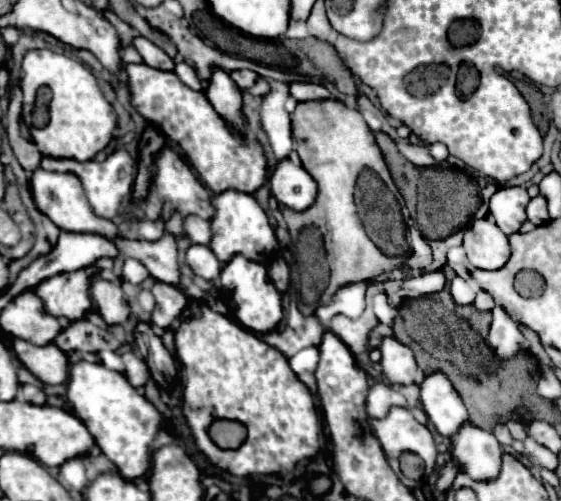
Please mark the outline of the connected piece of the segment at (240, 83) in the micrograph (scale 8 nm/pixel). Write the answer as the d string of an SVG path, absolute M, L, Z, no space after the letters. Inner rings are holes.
M248 69L236 70L233 71L233 73L229 73L229 75L231 75L231 79L237 83L237 87L239 87L241 91L247 91L247 89L253 87L255 81L259 79L257 73L253 73L253 71Z

